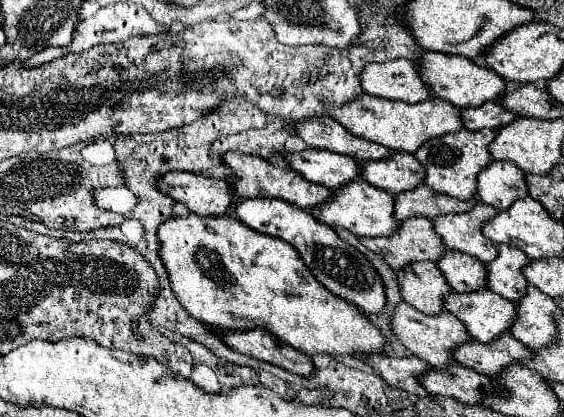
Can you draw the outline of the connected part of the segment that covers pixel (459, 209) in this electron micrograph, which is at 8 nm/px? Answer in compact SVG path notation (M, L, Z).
M420 183L418 187L398 193L394 197L394 217L404 221L412 215L424 215L428 219L434 219L444 213L464 213L470 211L476 205L476 197L468 201L460 201L450 195L436 193L434 189L426 187L426 183Z

